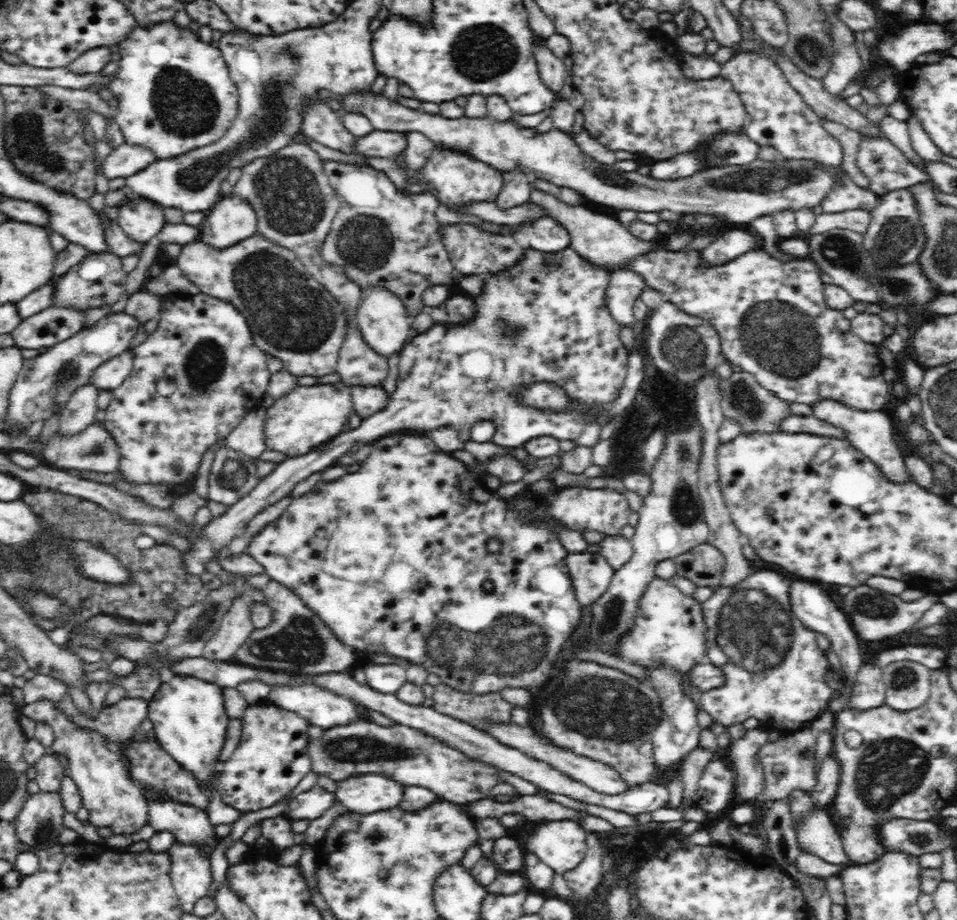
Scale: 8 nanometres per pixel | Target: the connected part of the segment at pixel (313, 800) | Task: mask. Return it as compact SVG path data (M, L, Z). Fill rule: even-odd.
M320 786L314 787L292 798L285 815L291 820L320 818L333 805L334 800L334 794Z

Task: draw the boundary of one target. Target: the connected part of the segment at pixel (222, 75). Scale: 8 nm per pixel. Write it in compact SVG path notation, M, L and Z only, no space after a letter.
M173 19L166 20L166 22L154 22L149 26L142 26L140 22L134 22L134 28L128 32L128 36L124 38L123 42L118 42L118 56L122 56L118 62L118 70L112 76L111 82L108 86L105 86L108 91L118 101L118 113L114 116L114 120L122 131L124 144L129 146L140 146L150 150L157 160L178 158L182 154L188 154L188 152L196 149L200 149L214 142L217 142L224 136L224 133L230 129L234 118L237 116L238 109L238 92L237 86L233 83L233 80L229 74L229 68L227 67L226 61L224 60L221 50L217 47L216 43L204 42L198 34L193 32L191 29L182 28L178 26Z

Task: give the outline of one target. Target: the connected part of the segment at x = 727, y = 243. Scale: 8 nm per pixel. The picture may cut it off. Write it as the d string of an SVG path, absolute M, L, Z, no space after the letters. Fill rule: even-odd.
M732 228L732 232L723 232L710 245L707 246L701 255L705 264L723 265L734 261L740 255L753 250L755 246L760 245L760 239L756 234L748 231L746 228Z

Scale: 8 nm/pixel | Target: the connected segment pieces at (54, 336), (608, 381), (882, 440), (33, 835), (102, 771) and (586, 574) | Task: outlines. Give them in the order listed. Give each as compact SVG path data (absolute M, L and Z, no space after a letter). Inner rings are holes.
M54 307L21 321L11 332L14 346L20 350L50 348L82 330L84 311Z
M528 247L525 250L525 255L520 262L516 263L511 269L502 270L499 273L496 273L496 276L492 276L492 278L488 280L488 284L484 286L484 296L474 298L474 304L477 306L477 313L469 325L436 324L432 330L428 330L428 332L424 332L424 334L418 334L418 336L416 336L416 338L414 338L408 346L401 350L402 356L400 360L396 389L391 394L386 408L370 415L368 418L362 419L356 430L352 430L352 432L344 432L344 434L340 433L338 436L334 437L332 442L328 442L328 444L324 443L322 446L319 446L318 450L314 450L302 456L287 457L286 460L282 461L274 471L262 478L254 490L251 490L237 503L234 503L231 507L228 507L226 512L223 512L216 518L213 518L203 528L202 534L193 539L192 546L190 546L190 548L188 548L188 550L186 550L183 554L187 567L187 574L202 578L202 576L207 573L207 565L213 559L217 561L220 560L220 551L224 547L228 547L232 540L240 536L241 530L244 529L245 526L259 512L262 512L270 505L276 504L276 502L282 500L284 497L292 495L296 484L298 484L301 480L308 478L308 476L314 474L314 472L320 473L322 470L328 468L328 466L332 467L332 464L334 464L334 462L336 462L336 460L338 460L344 452L348 453L350 446L352 446L352 444L356 444L356 442L366 443L368 440L376 441L380 438L380 436L384 436L384 434L389 436L394 432L406 432L406 430L412 430L413 434L425 435L426 432L441 428L442 426L450 426L450 428L460 430L459 437L466 442L471 440L470 428L472 428L472 424L474 424L474 422L478 422L478 420L492 420L492 422L496 424L496 434L492 437L491 441L498 446L522 446L522 444L526 444L529 440L541 436L551 436L557 438L558 440L573 440L576 446L594 446L596 442L598 442L598 436L600 436L600 427L598 427L598 423L596 423L596 421L584 421L584 419L582 419L582 415L578 415L578 413L564 413L564 411L554 413L548 412L548 410L546 410L546 412L540 412L540 410L534 410L534 408L520 406L520 404L516 404L516 400L514 400L514 392L516 392L520 386L530 384L530 382L555 382L558 386L561 386L564 390L566 390L569 394L569 398L577 398L577 402L585 404L587 408L598 408L600 404L610 402L610 400L614 400L614 398L618 396L618 392L623 387L627 374L628 351L626 351L626 348L622 345L622 340L620 339L620 325L614 321L610 311L604 304L605 292L606 288L608 288L610 275L611 271L608 271L603 266L598 266L597 264L582 258L570 247L558 252L554 251L545 253L532 249L532 247Z
M824 398L824 400L816 402L811 405L812 414L820 420L826 421L844 431L846 440L854 445L858 451L862 451L878 469L882 470L886 478L896 485L905 485L906 482L912 481L912 476L906 470L906 465L902 453L898 450L897 444L894 441L894 426L892 420L883 411L862 411L851 408L850 406L831 400L831 398Z
M59 792L28 796L15 823L17 838L28 850L48 850L58 844L66 811Z
M42 700L22 707L21 712L34 721L44 720L55 734L51 751L63 754L68 760L70 777L80 790L82 806L88 810L86 823L96 828L111 828L114 835L132 835L149 823L149 805L142 789L134 783L119 752L106 746L104 735L76 727L74 722L56 708L52 702Z
M568 554L567 570L582 608L594 606L610 588L616 570L600 554Z

